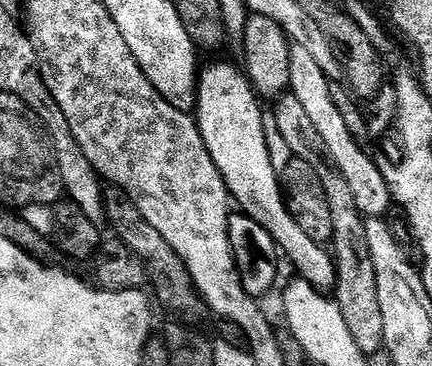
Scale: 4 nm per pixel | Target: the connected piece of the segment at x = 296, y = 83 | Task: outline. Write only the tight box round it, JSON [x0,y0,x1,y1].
[289,46,392,220]

